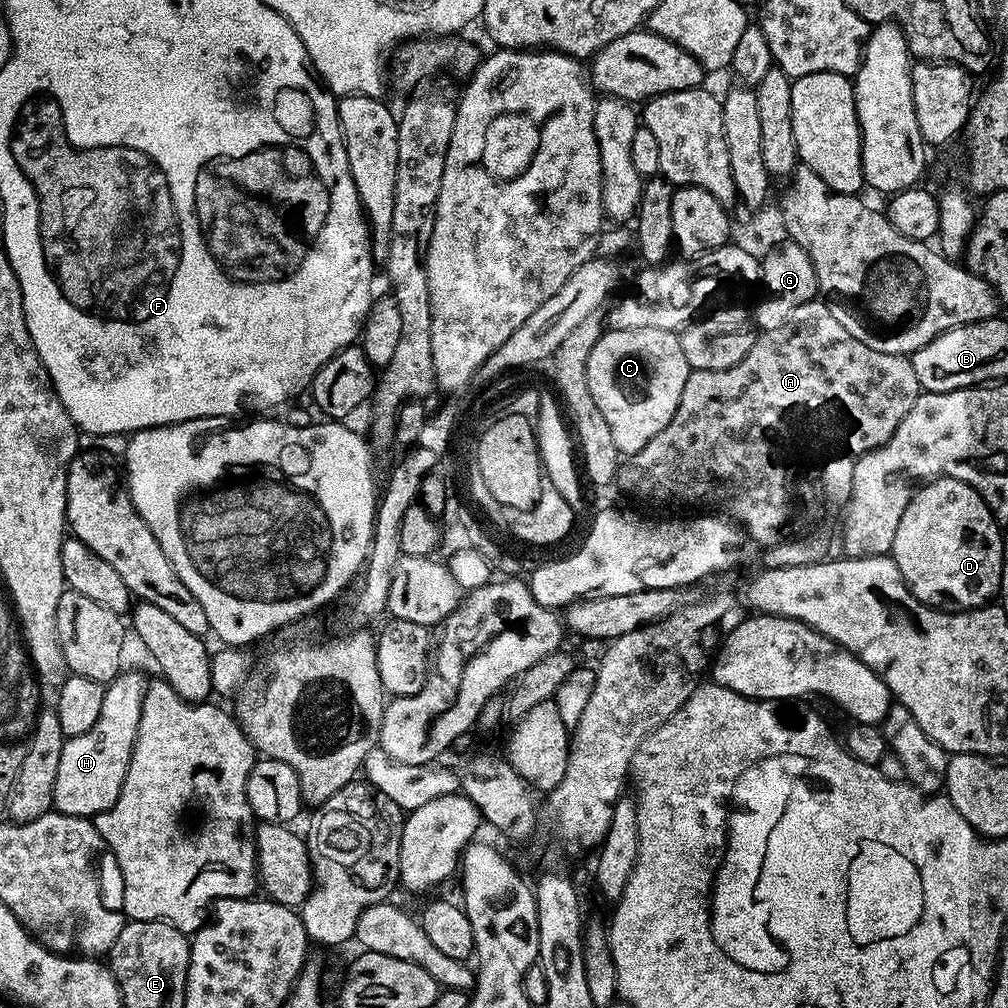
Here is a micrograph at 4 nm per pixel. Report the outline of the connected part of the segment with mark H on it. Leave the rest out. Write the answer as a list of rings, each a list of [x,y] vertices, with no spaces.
[[[121,671],[120,675],[107,685],[102,698],[102,714],[98,714],[98,722],[86,734],[69,736],[62,746],[57,777],[54,779],[54,798],[52,807],[55,811],[67,816],[95,818],[100,812],[110,810],[122,790],[122,782],[126,782],[126,770],[130,766],[130,758],[134,750],[134,742],[138,734],[138,722],[142,714],[142,698],[146,680],[136,672]]]

